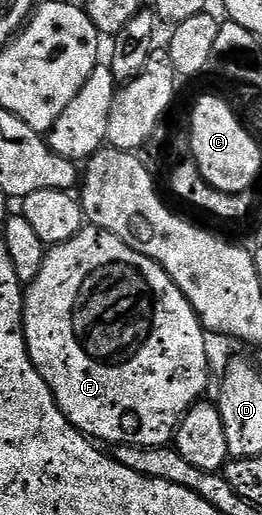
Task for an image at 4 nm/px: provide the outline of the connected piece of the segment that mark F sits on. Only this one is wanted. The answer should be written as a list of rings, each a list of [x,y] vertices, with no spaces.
[[[85,227],[78,231],[78,235],[74,235],[74,239],[66,239],[66,243],[58,243],[45,252],[40,273],[27,286],[24,294],[24,338],[30,359],[38,375],[46,379],[46,387],[50,387],[57,407],[64,412],[73,427],[97,442],[112,441],[113,446],[141,445],[143,449],[167,446],[175,438],[180,421],[187,415],[188,409],[199,402],[208,389],[209,338],[194,307],[190,307],[186,295],[182,295],[180,288],[173,283],[170,275],[166,275],[161,265],[134,251],[129,245],[122,243],[118,235],[110,235],[110,231],[105,229]]]

